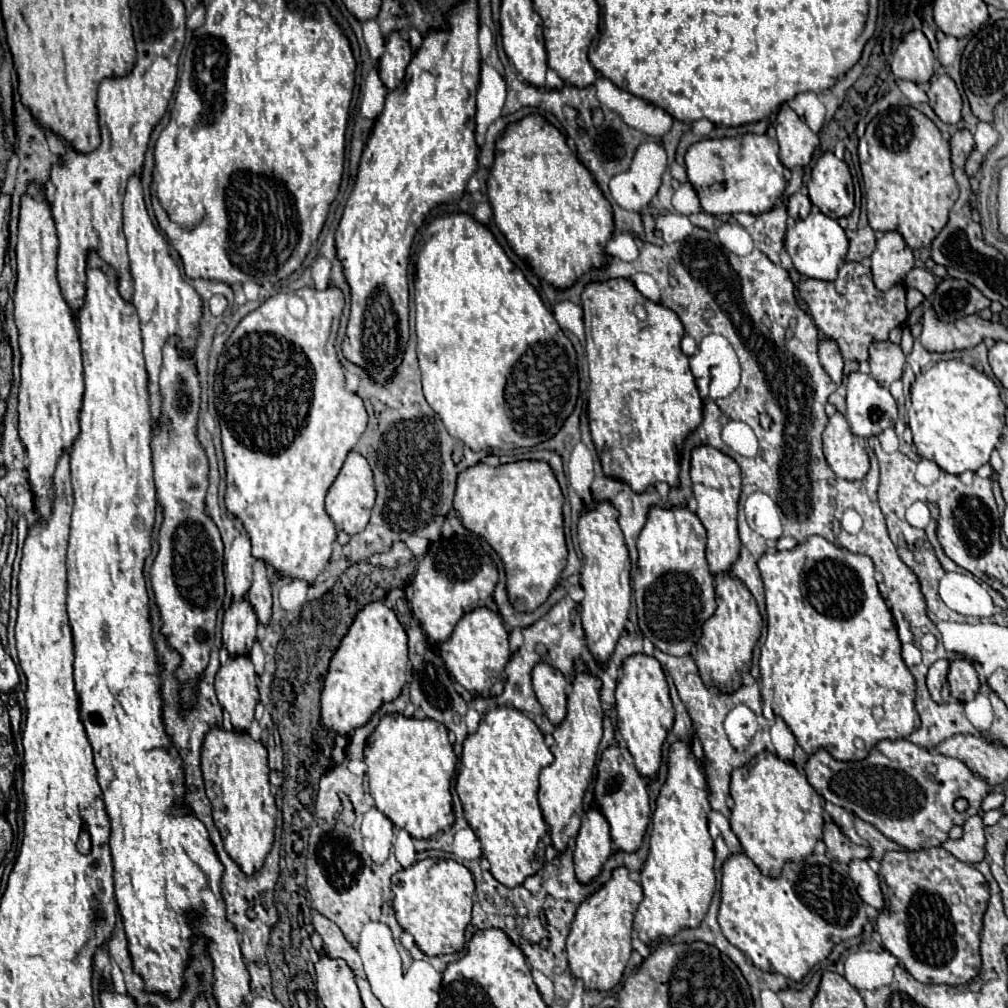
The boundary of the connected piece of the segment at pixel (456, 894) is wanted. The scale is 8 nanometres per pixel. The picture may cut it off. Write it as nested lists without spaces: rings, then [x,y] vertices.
[[[425,858],[411,868],[397,872],[393,878],[393,910],[397,922],[407,930],[419,950],[427,956],[441,956],[459,952],[465,944],[465,928],[471,922],[473,906],[473,876],[455,860]]]

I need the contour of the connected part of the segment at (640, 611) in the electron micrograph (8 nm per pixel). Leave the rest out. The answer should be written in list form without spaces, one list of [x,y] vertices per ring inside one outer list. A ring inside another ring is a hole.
[[[651,506],[647,522],[637,540],[639,562],[637,562],[637,574],[635,574],[635,604],[637,604],[637,616],[639,616],[639,630],[645,638],[653,642],[655,648],[659,648],[669,656],[693,654],[695,644],[701,638],[705,620],[709,620],[717,608],[713,576],[705,560],[705,540],[707,540],[707,532],[699,522],[697,514],[689,512],[687,508],[661,510],[659,506]]]

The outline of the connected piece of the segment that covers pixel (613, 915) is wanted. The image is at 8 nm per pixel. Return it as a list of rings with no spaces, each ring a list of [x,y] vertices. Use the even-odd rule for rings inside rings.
[[[617,868],[613,870],[611,880],[577,908],[571,934],[567,938],[567,960],[569,972],[573,978],[583,982],[585,990],[611,990],[621,980],[633,952],[633,916],[641,898],[643,890],[629,878],[629,870]]]

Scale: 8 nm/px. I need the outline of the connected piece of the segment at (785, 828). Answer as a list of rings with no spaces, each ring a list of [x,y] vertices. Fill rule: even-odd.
[[[761,754],[755,758],[751,770],[735,770],[731,776],[731,798],[735,802],[731,810],[731,830],[739,838],[743,852],[753,860],[753,864],[769,878],[781,876],[781,870],[789,862],[805,860],[813,854],[817,840],[823,834],[823,806],[821,796],[807,782],[805,774],[801,774],[793,764],[779,760],[775,754]]]

